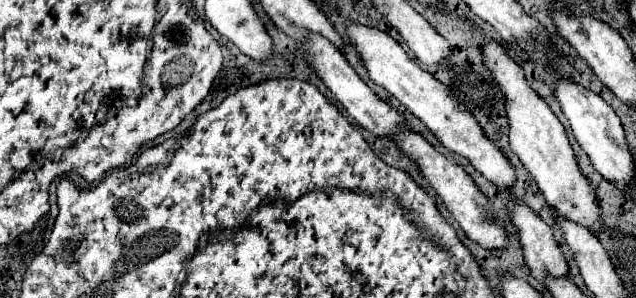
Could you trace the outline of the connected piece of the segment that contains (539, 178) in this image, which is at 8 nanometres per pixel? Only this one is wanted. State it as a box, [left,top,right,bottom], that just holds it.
[483,37,601,235]

